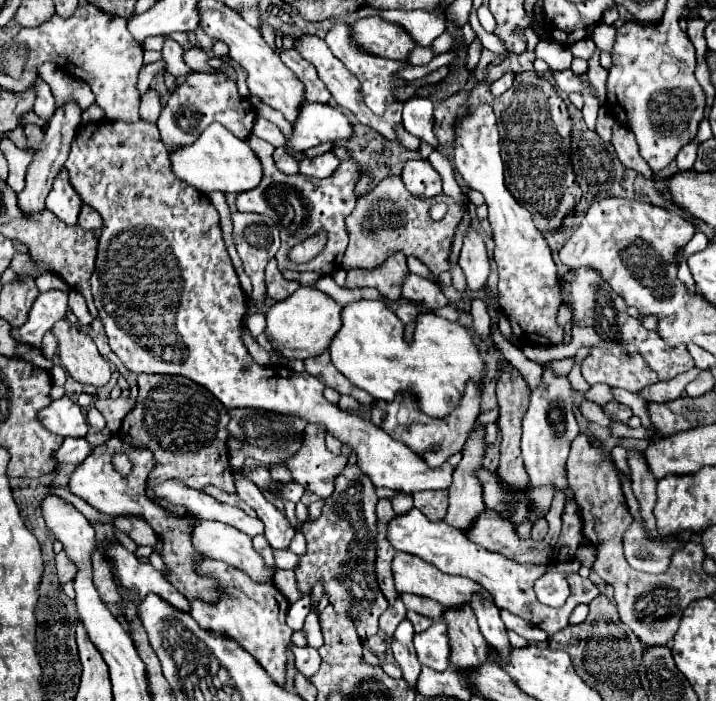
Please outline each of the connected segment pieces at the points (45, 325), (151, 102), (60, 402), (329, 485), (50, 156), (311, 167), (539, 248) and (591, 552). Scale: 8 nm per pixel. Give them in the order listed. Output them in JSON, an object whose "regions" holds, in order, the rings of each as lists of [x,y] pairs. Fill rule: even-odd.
{"regions":[[[[50,289],[50,291],[42,291],[30,313],[28,319],[22,327],[12,327],[10,335],[12,339],[20,341],[20,343],[28,343],[34,347],[40,347],[44,333],[66,315],[68,309],[68,293],[60,291],[60,289]]],[[[150,87],[150,89],[142,95],[142,99],[140,99],[140,117],[142,117],[144,121],[156,123],[158,117],[160,117],[160,111],[162,111],[160,97],[158,97],[158,93]]],[[[68,395],[52,401],[48,407],[40,409],[40,423],[60,435],[60,437],[86,437],[88,425],[82,415],[80,405],[76,405]]],[[[306,425],[302,447],[284,465],[292,473],[292,479],[300,483],[306,491],[328,499],[334,491],[334,477],[344,469],[346,457],[332,455],[326,449],[324,429],[316,425]]],[[[70,101],[62,107],[58,107],[54,117],[48,121],[48,125],[44,129],[44,141],[40,145],[40,151],[36,153],[34,161],[28,165],[26,187],[24,187],[24,191],[18,193],[18,205],[24,213],[44,209],[44,199],[46,199],[50,187],[52,187],[52,181],[54,181],[56,173],[60,171],[60,167],[64,167],[64,161],[68,157],[68,145],[72,143],[72,137],[76,135],[76,129],[78,129],[78,123],[80,123],[80,113],[82,113],[82,109],[74,101]]],[[[332,151],[322,153],[318,157],[306,157],[306,155],[302,155],[302,159],[298,161],[300,173],[306,175],[306,177],[316,177],[316,179],[332,175],[336,171],[336,165],[340,165],[340,159]]],[[[484,103],[474,109],[468,109],[466,115],[462,115],[452,127],[452,133],[452,163],[466,181],[466,185],[480,191],[488,205],[488,221],[492,225],[496,241],[494,261],[498,265],[500,275],[500,309],[512,323],[516,337],[532,339],[540,345],[562,343],[564,329],[556,323],[556,313],[562,303],[556,265],[552,261],[552,253],[546,239],[532,223],[530,211],[526,207],[520,207],[520,203],[510,195],[504,185],[504,163],[500,159],[498,145],[500,135],[492,107]]],[[[582,543],[582,545],[578,547],[578,551],[576,551],[576,557],[578,557],[578,561],[580,561],[582,565],[592,567],[592,565],[594,565],[594,559],[596,559],[596,549],[594,549],[590,543]]]]}

